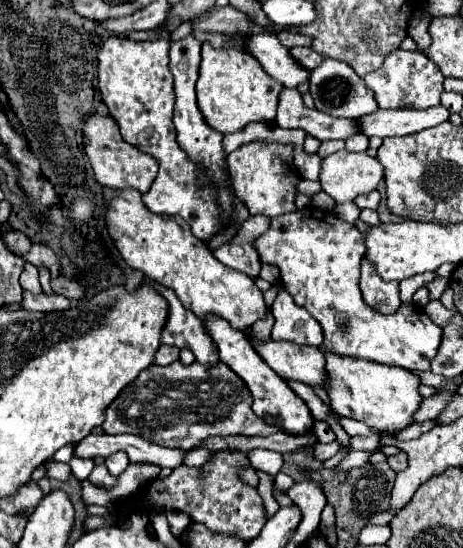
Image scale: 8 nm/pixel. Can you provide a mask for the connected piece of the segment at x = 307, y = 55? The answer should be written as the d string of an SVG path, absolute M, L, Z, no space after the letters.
M293 47L291 55L307 69L315 69L315 67L319 67L319 63L323 63L323 57L317 51L313 51L311 47Z

